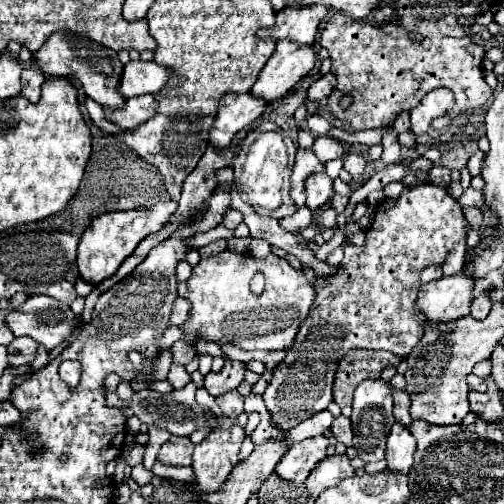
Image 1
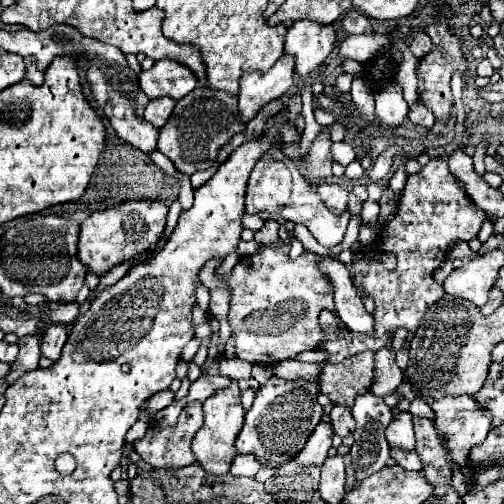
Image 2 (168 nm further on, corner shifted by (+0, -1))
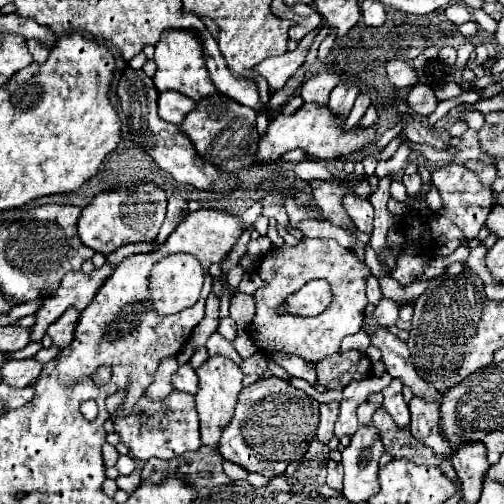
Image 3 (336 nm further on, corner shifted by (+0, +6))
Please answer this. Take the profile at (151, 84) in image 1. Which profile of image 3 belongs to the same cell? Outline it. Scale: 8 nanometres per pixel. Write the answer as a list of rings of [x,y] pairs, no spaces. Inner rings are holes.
[[[168,28],[158,44],[156,44],[156,54],[154,54],[154,62],[158,66],[156,76],[154,76],[154,84],[158,88],[158,92],[166,92],[166,90],[176,90],[184,96],[190,96],[192,100],[202,100],[206,96],[214,96],[218,94],[216,86],[212,84],[212,80],[208,78],[208,70],[206,70],[206,60],[204,60],[204,46],[202,40],[196,32],[192,30],[174,30]]]

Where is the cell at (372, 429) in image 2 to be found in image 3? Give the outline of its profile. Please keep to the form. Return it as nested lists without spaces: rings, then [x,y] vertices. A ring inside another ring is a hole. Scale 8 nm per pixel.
[[[374,426],[360,430],[352,436],[352,442],[342,452],[344,466],[344,496],[352,502],[362,502],[380,492],[378,460],[382,456],[380,436]]]

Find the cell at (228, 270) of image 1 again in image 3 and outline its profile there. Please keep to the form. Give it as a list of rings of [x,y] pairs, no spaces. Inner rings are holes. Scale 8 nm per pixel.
[[[304,238],[296,246],[284,246],[272,256],[262,258],[260,278],[264,286],[256,290],[256,316],[252,320],[252,340],[260,352],[286,352],[296,354],[308,362],[318,362],[340,350],[344,336],[362,328],[366,300],[366,280],[370,268],[358,260],[350,250],[342,248],[336,240]],[[326,278],[332,286],[332,304],[314,318],[298,318],[290,314],[278,314],[280,304],[294,292],[298,292],[308,280]]]

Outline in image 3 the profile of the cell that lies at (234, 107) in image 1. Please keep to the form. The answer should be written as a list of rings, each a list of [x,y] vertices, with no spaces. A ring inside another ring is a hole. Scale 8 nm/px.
[[[320,28],[308,32],[308,34],[302,38],[302,42],[298,44],[296,50],[286,52],[284,56],[268,58],[268,60],[260,62],[260,64],[254,68],[256,74],[260,74],[260,76],[264,76],[264,78],[268,80],[270,92],[280,90],[280,88],[286,84],[286,80],[288,80],[290,76],[294,76],[294,72],[304,64],[304,60],[306,60],[306,56],[308,56],[308,52],[310,52],[310,48],[312,48],[312,42],[314,42],[314,38],[316,38],[318,32],[320,32]]]

